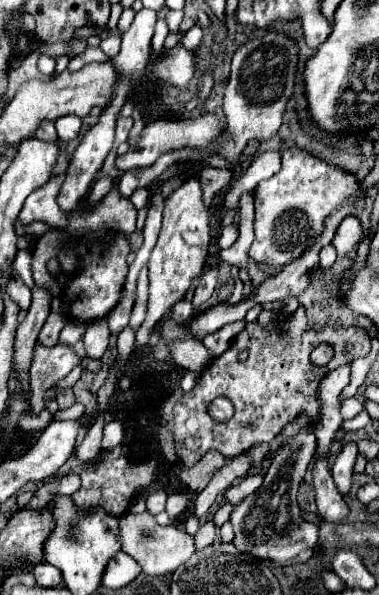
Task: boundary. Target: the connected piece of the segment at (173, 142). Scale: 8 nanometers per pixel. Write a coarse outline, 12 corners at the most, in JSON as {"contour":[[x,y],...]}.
{"contour":[[215,115],[145,125],[119,171],[149,167],[181,147],[209,149],[223,129]]}

